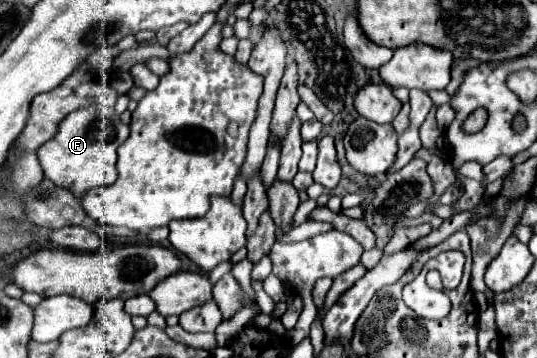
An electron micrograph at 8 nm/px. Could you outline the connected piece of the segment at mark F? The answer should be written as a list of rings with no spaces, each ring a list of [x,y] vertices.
[[[91,104],[89,108],[79,108],[67,114],[57,126],[57,134],[41,144],[37,150],[39,164],[45,176],[61,188],[69,188],[73,194],[81,196],[87,190],[117,180],[117,148],[129,136],[129,126],[121,122],[121,116],[115,108],[101,108]]]

